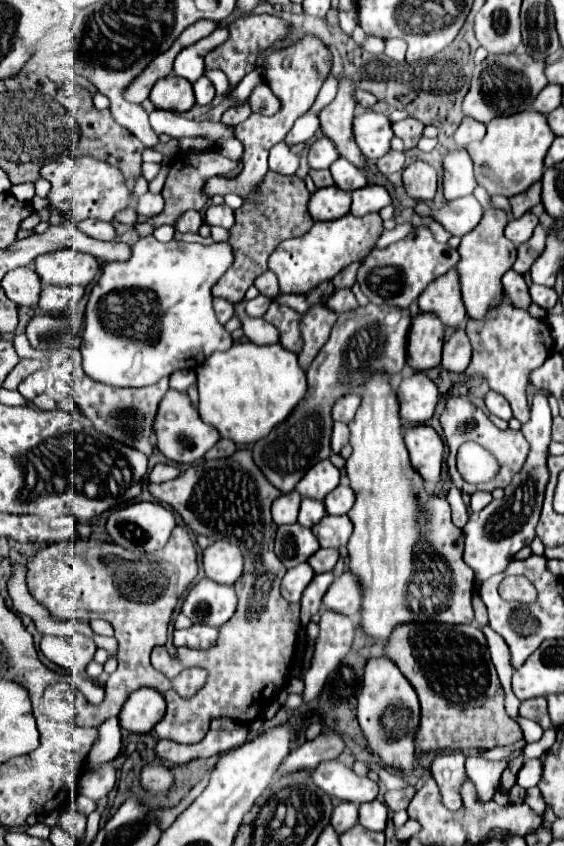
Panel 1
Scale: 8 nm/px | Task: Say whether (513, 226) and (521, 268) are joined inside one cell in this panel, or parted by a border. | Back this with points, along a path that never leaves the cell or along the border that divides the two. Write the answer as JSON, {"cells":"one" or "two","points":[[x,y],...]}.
{"cells":"two","points":[[517,247],[520,244],[523,244],[524,242],[528,242],[528,240],[530,240],[530,238],[532,237],[534,230],[539,225]]}

